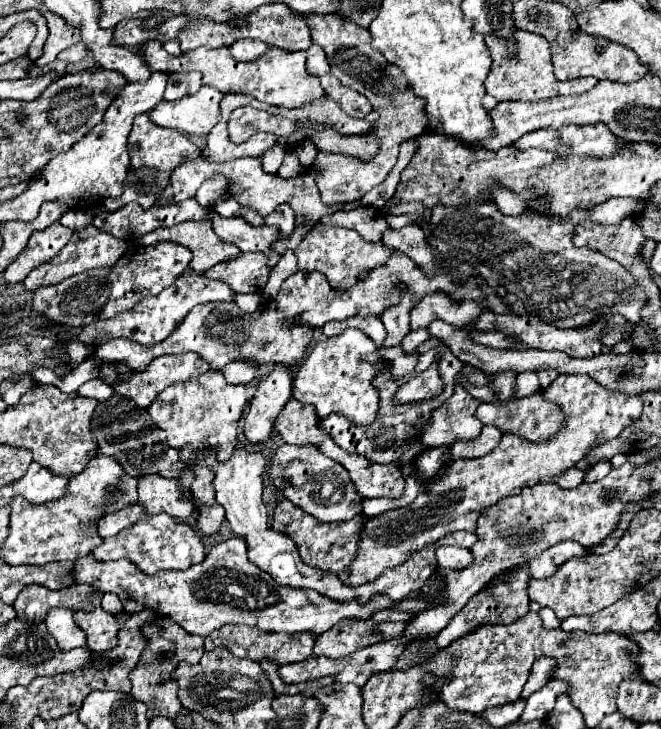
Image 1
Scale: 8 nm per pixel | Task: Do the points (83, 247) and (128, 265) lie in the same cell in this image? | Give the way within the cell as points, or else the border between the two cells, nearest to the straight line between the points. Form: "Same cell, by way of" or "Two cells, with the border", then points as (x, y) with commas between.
Two cells, with the border (32, 291), (41, 286), (60, 284), (73, 276), (88, 272), (89, 270), (113, 266), (123, 257), (123, 254), (128, 251), (130, 246)

